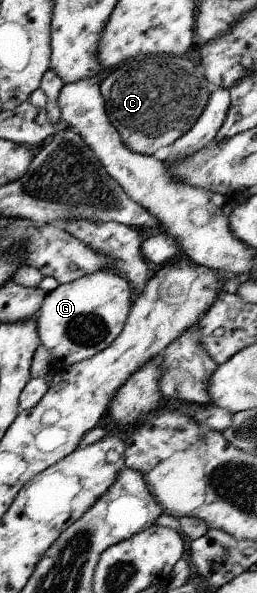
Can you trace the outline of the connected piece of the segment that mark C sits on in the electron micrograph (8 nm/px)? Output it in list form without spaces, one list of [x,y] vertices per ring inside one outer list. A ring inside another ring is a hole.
[[[166,54],[146,55],[126,60],[102,74],[99,88],[104,98],[104,109],[108,121],[118,132],[120,141],[130,151],[145,156],[152,156],[156,149],[171,144],[186,133],[202,113],[212,89],[203,76],[203,69],[200,65],[191,66],[182,57]]]

